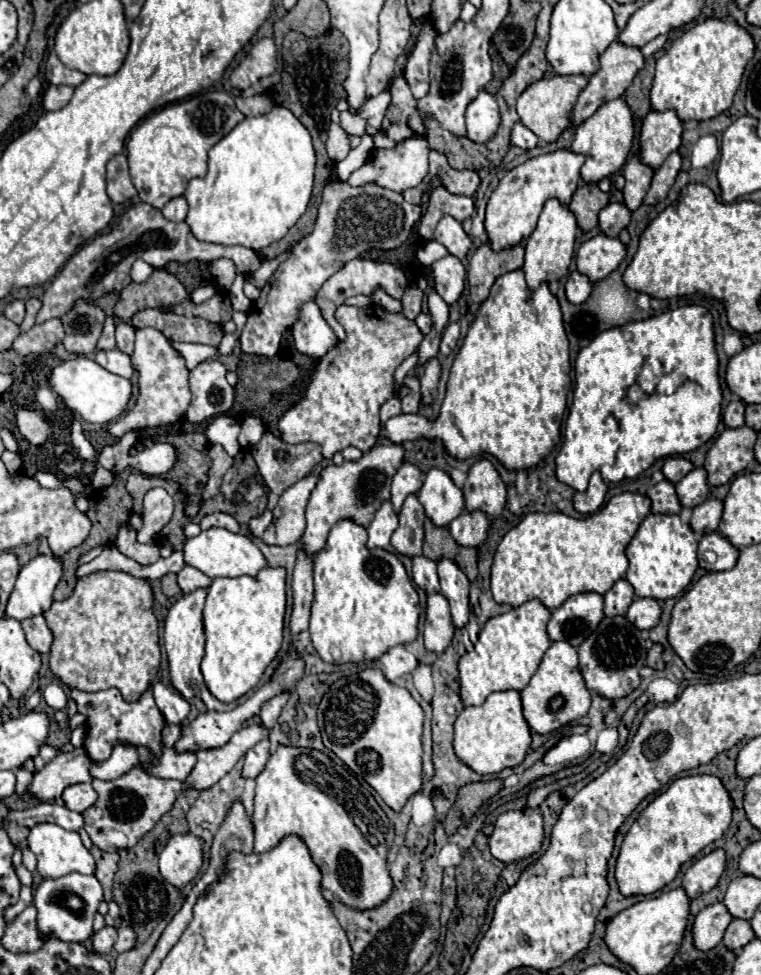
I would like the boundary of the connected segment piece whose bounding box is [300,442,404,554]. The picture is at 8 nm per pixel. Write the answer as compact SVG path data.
M376 444L370 452L366 452L360 460L356 462L348 462L344 460L340 466L336 464L330 464L326 466L322 472L320 472L320 480L316 484L316 488L312 490L312 496L308 500L308 506L306 506L306 532L300 540L300 544L306 548L308 554L316 554L324 544L326 544L326 536L330 532L330 528L338 522L338 520L354 520L362 526L368 526L376 508L384 502L384 500L390 500L390 482L396 474L396 468L402 464L402 458L404 458L404 446L402 444Z

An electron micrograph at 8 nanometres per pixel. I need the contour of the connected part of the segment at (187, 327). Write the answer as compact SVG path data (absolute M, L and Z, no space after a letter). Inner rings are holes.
M156 308L138 310L130 324L134 328L156 328L164 332L172 342L196 342L216 346L222 340L222 326L212 324L198 316L176 316L170 312L160 312Z

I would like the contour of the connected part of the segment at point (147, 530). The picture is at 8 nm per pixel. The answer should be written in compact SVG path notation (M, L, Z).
M152 488L144 496L142 520L144 526L138 532L140 544L156 544L160 530L172 518L172 496L164 488Z

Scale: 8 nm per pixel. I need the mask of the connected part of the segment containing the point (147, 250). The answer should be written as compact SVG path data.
M140 202L138 206L130 208L124 216L118 228L114 228L110 234L102 234L98 238L94 238L92 242L88 242L86 246L82 246L68 262L66 266L60 270L60 274L52 280L52 284L48 286L48 290L44 292L42 298L42 310L36 316L36 322L44 322L50 318L60 318L64 312L68 312L68 308L72 306L72 300L78 300L80 296L84 296L86 300L96 300L100 298L104 292L116 292L122 290L124 286L130 284L130 276L128 270L132 266L134 260L144 260L154 268L162 268L168 262L176 260L176 262L192 262L192 260L200 260L200 262L214 262L218 258L228 258L236 264L236 272L250 276L254 274L262 260L258 256L258 252L254 252L252 248L244 248L244 246L222 246L222 244L208 244L208 242L200 242L188 228L186 222L170 222L166 220L158 208Z

